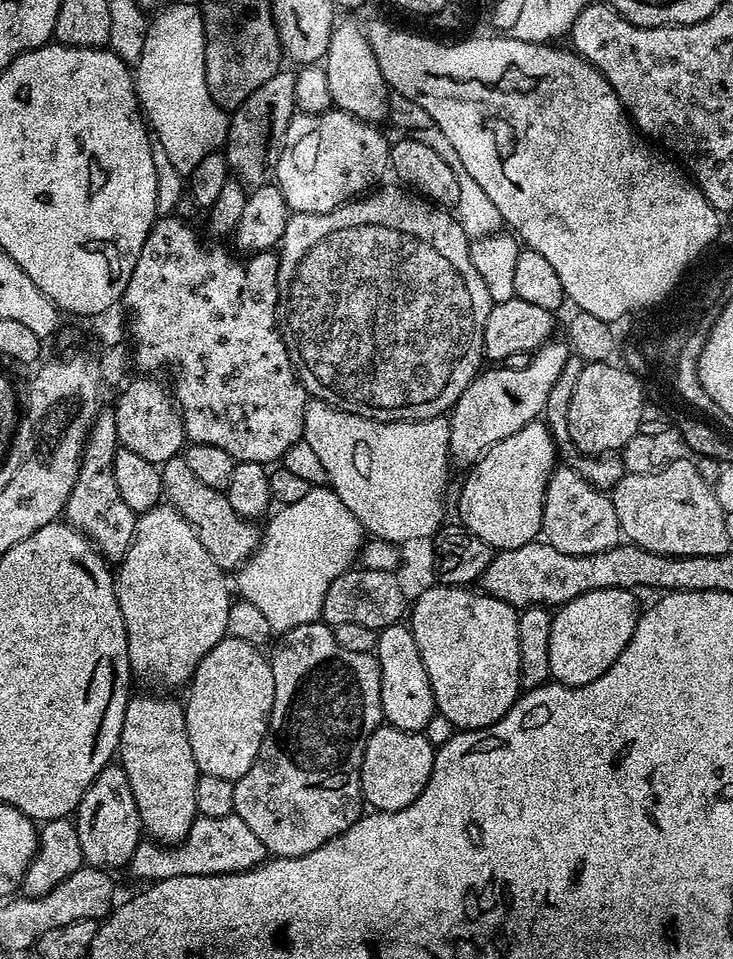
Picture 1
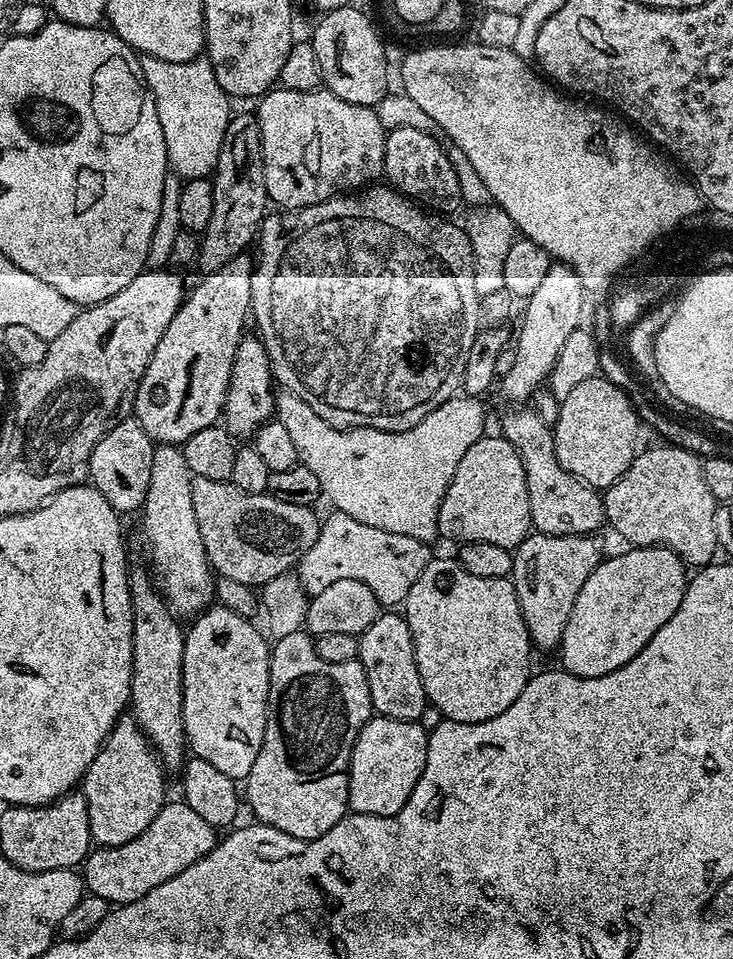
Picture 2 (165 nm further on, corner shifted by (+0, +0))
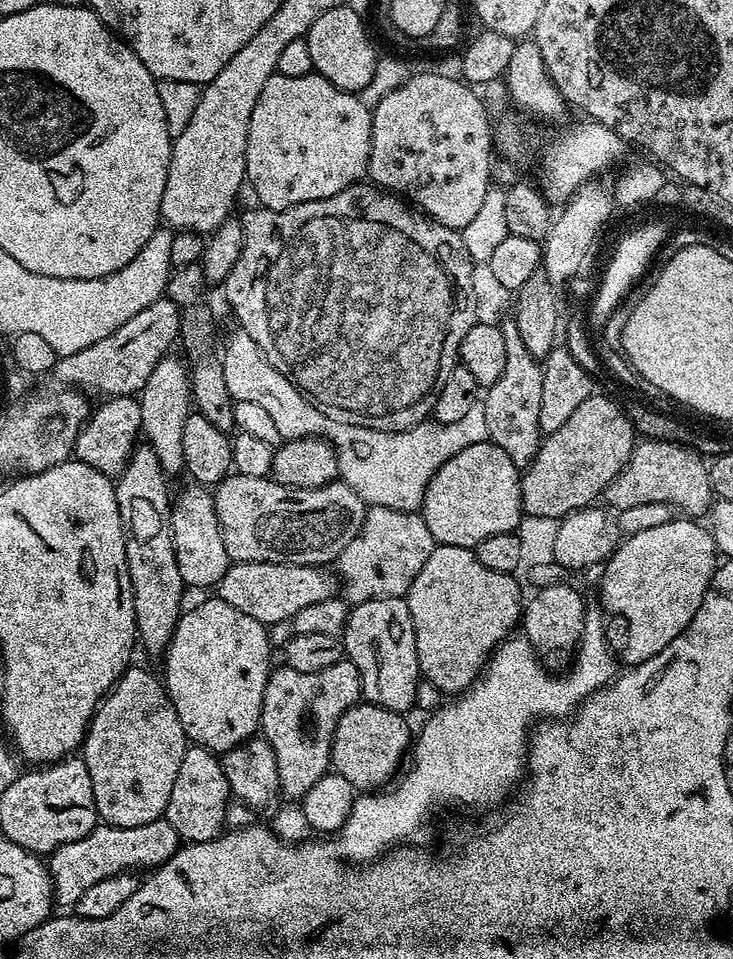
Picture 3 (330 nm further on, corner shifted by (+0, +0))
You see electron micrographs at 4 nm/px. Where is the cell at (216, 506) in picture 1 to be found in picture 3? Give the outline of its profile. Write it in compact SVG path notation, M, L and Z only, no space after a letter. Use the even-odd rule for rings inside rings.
M229 475L214 488L216 514L229 561L238 564L315 564L328 566L363 526L366 505L348 484L292 488L271 478Z

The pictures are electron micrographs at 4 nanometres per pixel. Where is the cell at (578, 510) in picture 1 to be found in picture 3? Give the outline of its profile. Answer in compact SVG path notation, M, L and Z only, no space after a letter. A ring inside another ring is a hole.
M508 318L500 324L502 336L506 344L506 366L502 376L486 388L482 403L486 410L486 430L488 439L493 444L502 446L506 454L514 461L517 468L523 470L532 463L536 452L540 449L542 433L538 422L538 410L542 410L542 374L541 363L531 356L522 342L522 334L518 334L515 319Z

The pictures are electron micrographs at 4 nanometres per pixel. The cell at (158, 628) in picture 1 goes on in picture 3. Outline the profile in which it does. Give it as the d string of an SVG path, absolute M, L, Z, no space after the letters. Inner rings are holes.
M164 356L155 366L144 388L138 393L142 410L143 439L154 450L154 454L158 454L158 462L162 462L162 470L166 474L184 472L182 429L185 428L186 418L190 414L190 369L187 363L177 356Z

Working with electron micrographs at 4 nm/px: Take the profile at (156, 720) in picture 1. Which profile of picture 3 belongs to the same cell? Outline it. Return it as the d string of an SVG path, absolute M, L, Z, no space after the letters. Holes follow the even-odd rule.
M138 446L128 459L122 474L115 477L116 501L124 527L126 566L134 598L134 618L139 647L159 657L167 652L168 643L180 621L180 595L186 592L182 574L178 574L178 558L172 541L173 497L168 497L169 477L158 462L158 454L149 446Z

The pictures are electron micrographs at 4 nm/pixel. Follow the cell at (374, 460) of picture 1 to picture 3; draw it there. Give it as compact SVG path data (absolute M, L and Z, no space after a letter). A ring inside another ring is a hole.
M236 330L236 333L229 338L228 345L223 345L222 359L226 374L226 390L232 395L233 401L255 402L257 406L263 406L270 414L271 420L278 426L281 441L297 440L307 436L319 436L327 440L336 451L338 470L340 471L339 479L356 491L368 506L376 505L388 507L390 510L416 512L423 505L428 483L434 478L438 469L450 458L454 458L454 454L466 450L466 446L481 444L482 441L488 439L486 410L483 403L480 402L477 402L458 422L449 424L421 422L402 432L379 432L373 428L334 422L330 418L326 418L326 414L322 414L322 410L316 407L284 375L278 370L274 370L274 366L270 366L270 362L266 358L266 354L262 354L262 350L258 350L258 342L254 342L254 338L250 338L250 334L246 334L242 330Z

